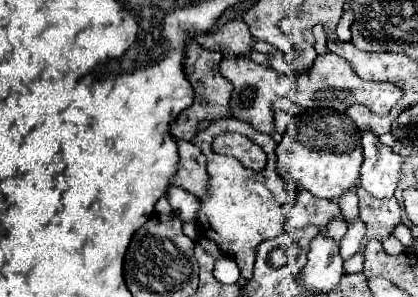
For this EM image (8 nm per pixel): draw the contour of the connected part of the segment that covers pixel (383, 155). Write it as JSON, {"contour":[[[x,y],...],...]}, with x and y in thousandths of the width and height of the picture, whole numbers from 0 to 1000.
{"contour":[[[885,441],[866,448],[871,549],[861,582],[861,630],[871,630],[890,663],[923,670],[938,663],[962,596],[962,529],[938,515],[933,495],[914,488],[904,461]]]}

